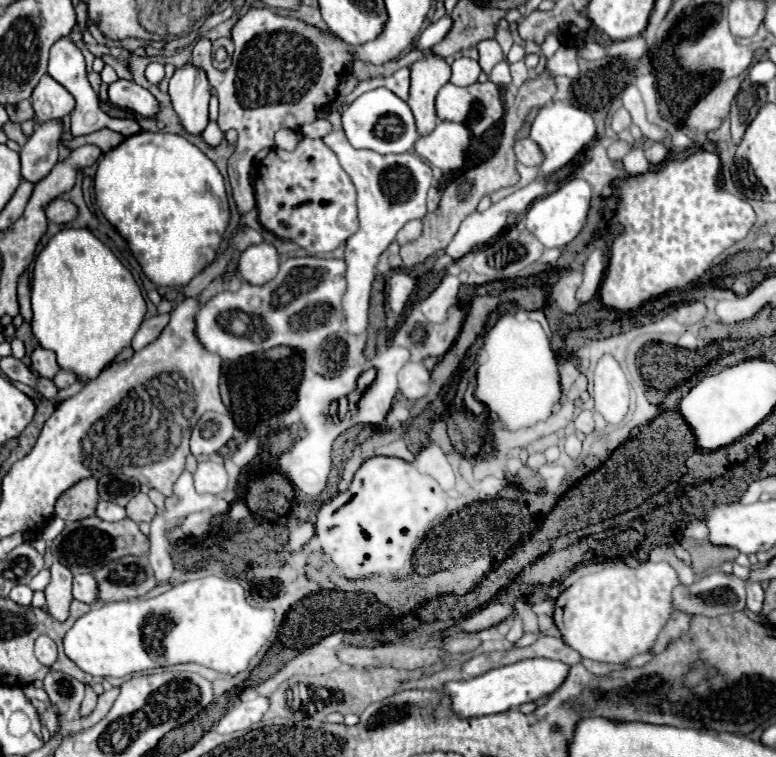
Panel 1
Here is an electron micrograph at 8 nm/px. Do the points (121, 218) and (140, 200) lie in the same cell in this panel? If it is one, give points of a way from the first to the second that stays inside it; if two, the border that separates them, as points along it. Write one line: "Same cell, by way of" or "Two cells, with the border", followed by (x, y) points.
Same cell, by way of (119, 210), (129, 197)

